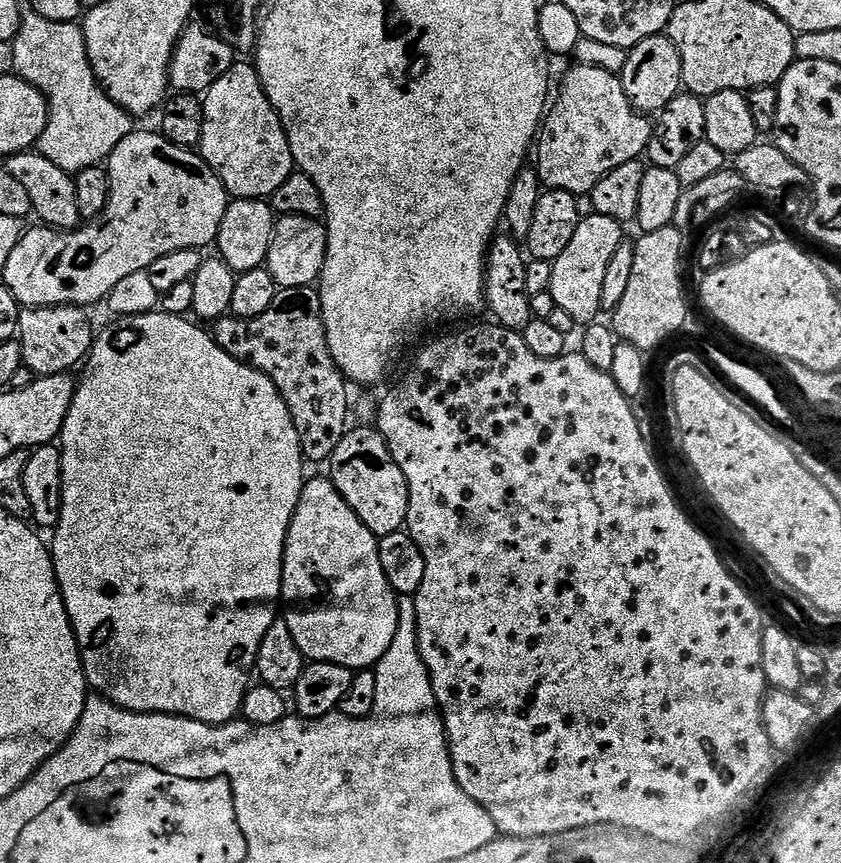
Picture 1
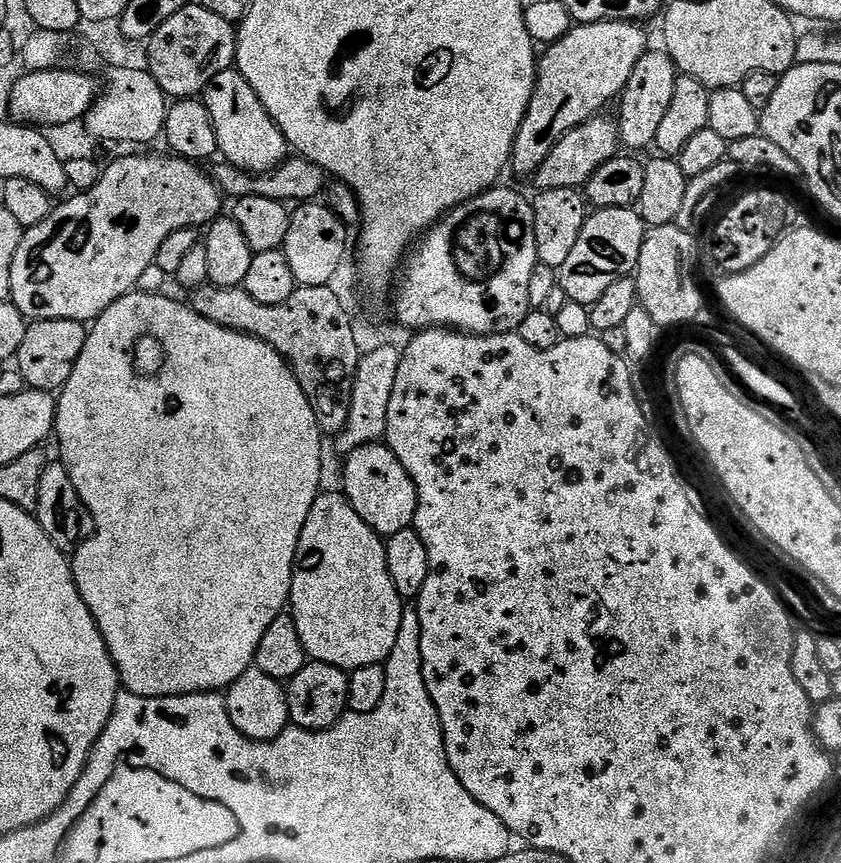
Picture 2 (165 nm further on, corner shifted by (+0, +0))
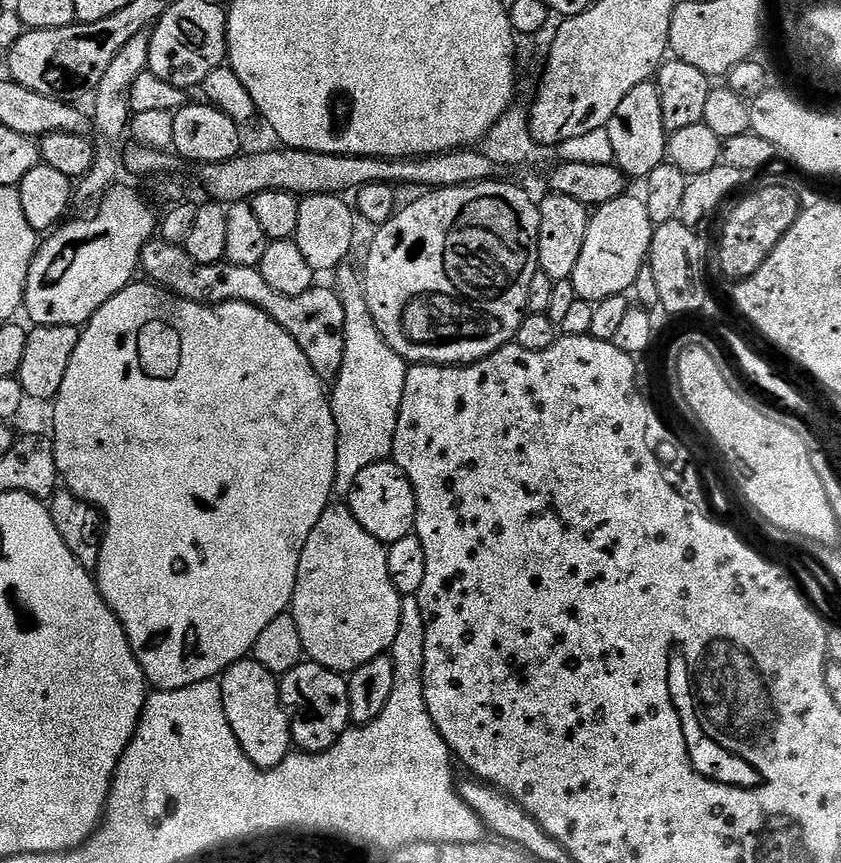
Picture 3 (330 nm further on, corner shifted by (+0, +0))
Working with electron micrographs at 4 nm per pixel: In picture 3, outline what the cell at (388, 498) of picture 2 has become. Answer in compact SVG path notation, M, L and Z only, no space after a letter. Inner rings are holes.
M391 459L366 466L366 470L354 478L354 486L346 497L346 503L354 518L362 522L366 534L374 534L374 538L386 546L398 542L398 538L413 535L416 527L416 495L408 475Z

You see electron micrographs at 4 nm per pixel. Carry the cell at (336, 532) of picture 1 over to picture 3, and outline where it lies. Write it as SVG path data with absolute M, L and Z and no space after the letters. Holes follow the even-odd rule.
M333 502L318 518L318 526L310 530L302 558L298 562L298 582L294 586L290 615L298 622L304 655L318 666L326 666L341 674L351 674L374 658L391 653L394 638L398 638L401 594L390 582L388 549L374 534L366 534L362 522L354 518L344 502Z

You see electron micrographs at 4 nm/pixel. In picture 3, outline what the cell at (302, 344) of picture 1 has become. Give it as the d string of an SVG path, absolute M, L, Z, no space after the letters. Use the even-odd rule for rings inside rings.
M153 238L142 250L140 268L145 272L151 283L167 288L183 300L198 302L199 304L225 304L226 302L246 302L258 310L262 310L278 326L285 328L302 346L302 354L310 358L310 366L325 382L335 381L340 373L342 358L344 357L344 323L346 314L339 295L328 288L314 286L306 290L306 294L278 294L262 278L259 268L250 266L234 266L227 262L202 265L187 253L184 246L167 244L162 239Z

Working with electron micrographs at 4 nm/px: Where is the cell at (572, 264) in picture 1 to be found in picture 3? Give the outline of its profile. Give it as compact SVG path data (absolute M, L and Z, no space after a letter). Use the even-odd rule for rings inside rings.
M632 195L614 198L614 202L599 205L591 213L586 243L582 245L582 255L578 257L578 266L574 266L571 278L577 297L581 300L595 302L625 295L635 285L638 270L647 265L654 225L643 199L639 195Z

